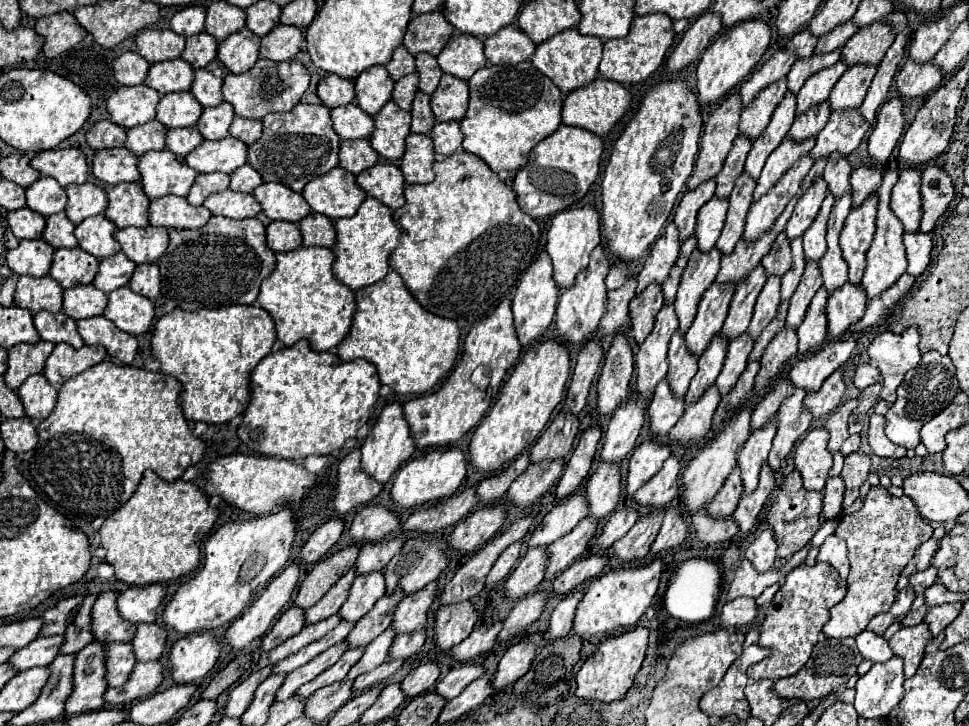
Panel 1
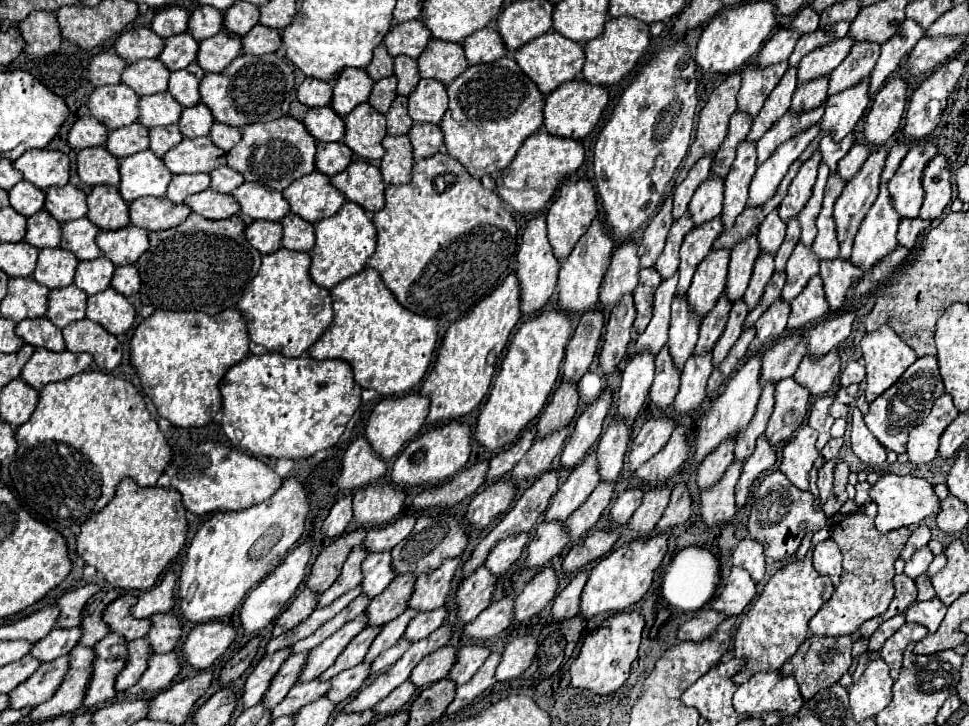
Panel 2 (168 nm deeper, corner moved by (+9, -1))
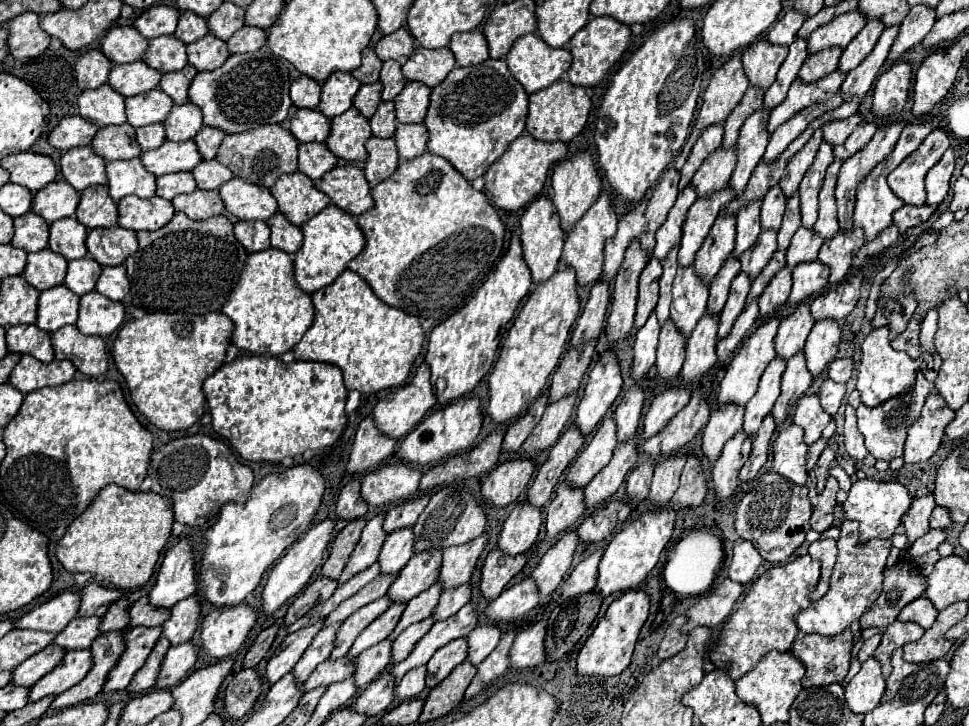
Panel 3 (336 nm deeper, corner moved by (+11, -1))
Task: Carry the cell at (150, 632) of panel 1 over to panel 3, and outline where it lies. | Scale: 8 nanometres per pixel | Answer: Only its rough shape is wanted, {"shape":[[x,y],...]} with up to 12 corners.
{"shape":[[195,595],[169,609],[163,637],[171,645],[191,639],[201,613]]}

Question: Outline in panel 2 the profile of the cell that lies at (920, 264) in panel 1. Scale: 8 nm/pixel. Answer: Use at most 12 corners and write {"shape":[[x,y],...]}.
{"shape":[[901,219],[899,245],[913,249],[929,219]]}

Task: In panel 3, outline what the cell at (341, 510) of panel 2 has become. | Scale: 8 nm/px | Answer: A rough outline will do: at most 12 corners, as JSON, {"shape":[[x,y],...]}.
{"shape":[[359,479],[337,499],[337,519],[355,521],[369,509],[359,497]]}

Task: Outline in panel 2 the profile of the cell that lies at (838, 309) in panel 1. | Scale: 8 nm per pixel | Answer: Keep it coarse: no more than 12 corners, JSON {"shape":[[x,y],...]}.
{"shape":[[849,259],[821,261],[831,311],[837,311],[861,269]]}

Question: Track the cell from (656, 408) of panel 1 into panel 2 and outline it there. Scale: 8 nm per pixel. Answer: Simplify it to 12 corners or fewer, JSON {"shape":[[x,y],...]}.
{"shape":[[669,347],[657,353],[649,397],[667,409],[675,401],[681,371]]}

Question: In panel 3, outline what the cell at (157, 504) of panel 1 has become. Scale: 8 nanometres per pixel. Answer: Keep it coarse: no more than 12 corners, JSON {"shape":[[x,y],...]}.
{"shape":[[107,485],[57,545],[67,571],[151,579],[173,499]]}

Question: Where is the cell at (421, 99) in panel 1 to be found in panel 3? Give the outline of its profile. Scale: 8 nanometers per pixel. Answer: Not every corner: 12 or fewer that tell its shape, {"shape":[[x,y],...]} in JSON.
{"shape":[[381,103],[371,117],[375,137],[393,137],[395,105]]}

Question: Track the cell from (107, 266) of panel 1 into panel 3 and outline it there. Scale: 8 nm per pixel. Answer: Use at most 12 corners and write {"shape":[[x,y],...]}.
{"shape":[[91,257],[69,261],[63,283],[73,293],[95,289],[103,267]]}

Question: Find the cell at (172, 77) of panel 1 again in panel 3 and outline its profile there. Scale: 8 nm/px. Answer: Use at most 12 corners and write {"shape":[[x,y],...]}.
{"shape":[[145,61],[113,65],[107,83],[123,97],[155,89]]}

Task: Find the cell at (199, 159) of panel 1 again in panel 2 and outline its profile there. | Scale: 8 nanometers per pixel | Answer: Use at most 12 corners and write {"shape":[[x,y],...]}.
{"shape":[[209,137],[183,139],[163,157],[179,173],[209,173],[225,151]]}

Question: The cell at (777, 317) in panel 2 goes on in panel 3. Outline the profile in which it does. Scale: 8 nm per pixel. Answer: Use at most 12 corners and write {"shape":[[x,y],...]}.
{"shape":[[781,269],[759,297],[759,317],[775,317],[791,295]]}

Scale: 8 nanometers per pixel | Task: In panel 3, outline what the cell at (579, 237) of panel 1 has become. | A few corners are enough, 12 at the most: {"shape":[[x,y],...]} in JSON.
{"shape":[[589,153],[555,165],[553,205],[569,233],[599,199]]}

